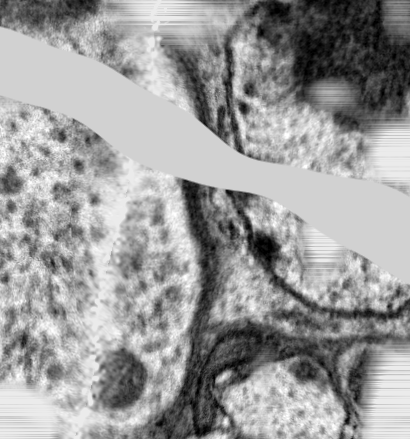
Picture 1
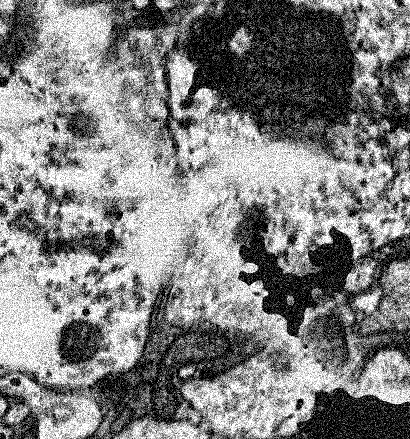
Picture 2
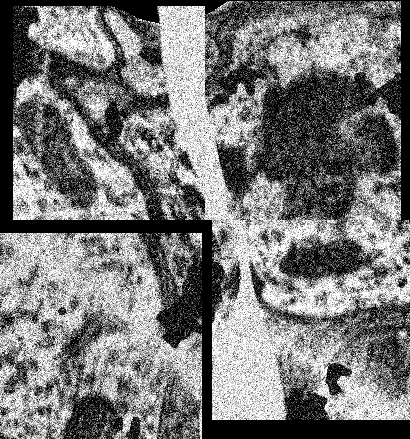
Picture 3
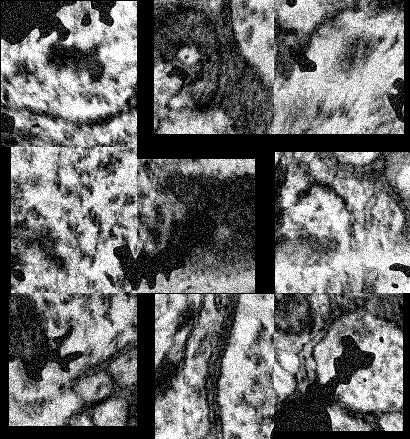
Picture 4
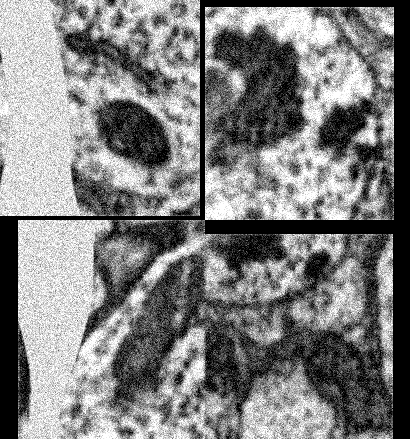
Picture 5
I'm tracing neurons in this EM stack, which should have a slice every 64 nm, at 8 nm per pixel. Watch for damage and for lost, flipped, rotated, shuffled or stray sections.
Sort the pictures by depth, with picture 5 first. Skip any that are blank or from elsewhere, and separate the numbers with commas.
5, 3, 4, 1, 2

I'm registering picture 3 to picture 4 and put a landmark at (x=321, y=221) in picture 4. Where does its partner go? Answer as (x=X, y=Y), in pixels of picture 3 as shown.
(x=224, y=135)

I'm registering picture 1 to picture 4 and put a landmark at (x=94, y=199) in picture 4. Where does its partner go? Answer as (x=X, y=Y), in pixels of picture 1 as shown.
(x=52, y=243)

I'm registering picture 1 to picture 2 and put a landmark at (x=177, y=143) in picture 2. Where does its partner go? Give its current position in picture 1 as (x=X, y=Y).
(x=235, y=123)

